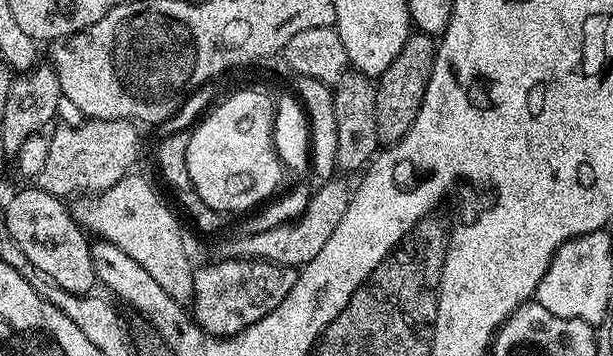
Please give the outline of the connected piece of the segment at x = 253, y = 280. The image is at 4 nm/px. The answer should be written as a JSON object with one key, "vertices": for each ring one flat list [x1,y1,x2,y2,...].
{"vertices":[[228,256,225,262,212,262,209,266,197,265,192,275,194,292,190,303,191,317,205,334,213,338,228,338,250,328,250,324,258,324,262,316,274,312,274,308,278,308,278,304,290,296,297,273,294,266,235,256]]}

